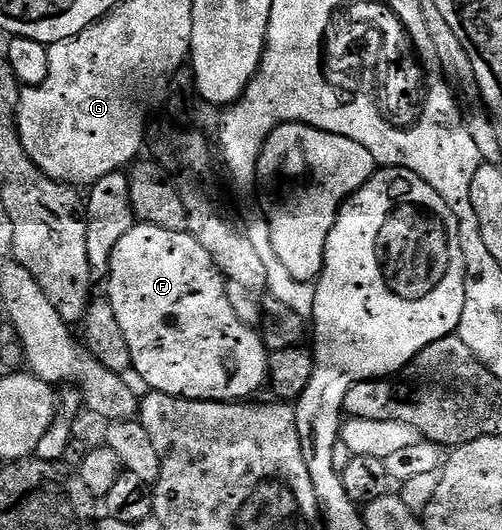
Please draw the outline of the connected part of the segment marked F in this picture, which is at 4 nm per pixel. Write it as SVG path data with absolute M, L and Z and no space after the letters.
M141 222L135 223L134 228L128 230L128 234L124 234L124 238L120 238L116 250L112 250L109 284L108 298L112 302L112 310L116 310L116 318L120 321L120 330L124 330L128 350L132 350L132 368L136 370L136 374L140 374L140 378L144 378L144 382L148 382L151 392L168 394L185 400L237 400L246 402L257 397L254 395L261 388L264 388L270 375L270 352L262 338L262 333L255 325L245 324L240 322L240 318L236 318L236 314L232 311L232 302L228 302L226 280L220 274L212 254L208 254L208 250L204 250L204 246L200 246L200 242L196 242L196 238L189 232L164 230L160 226Z

